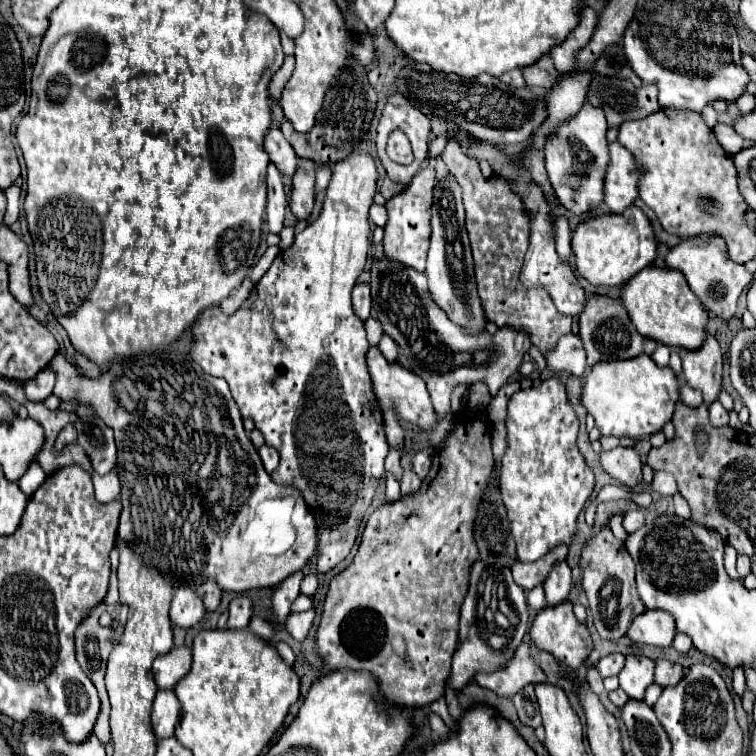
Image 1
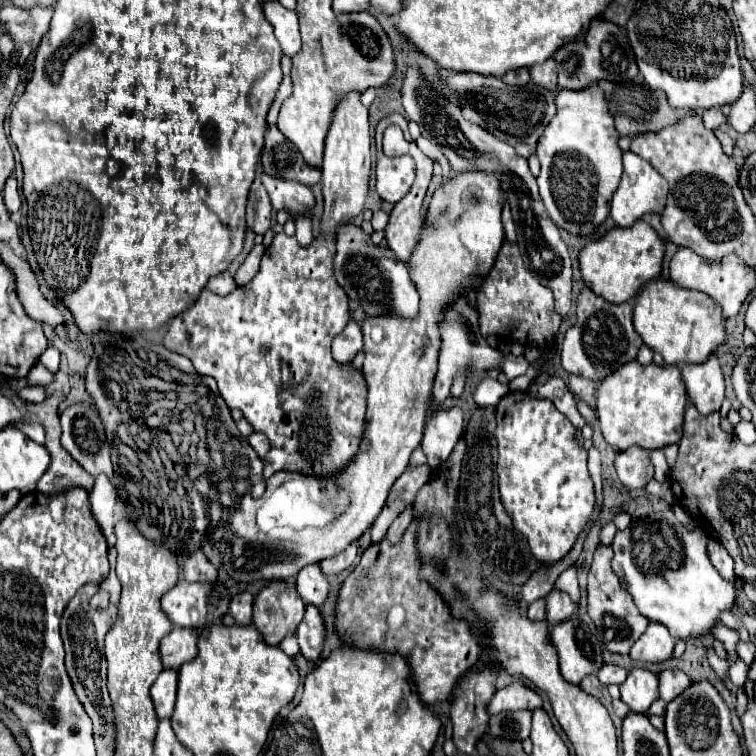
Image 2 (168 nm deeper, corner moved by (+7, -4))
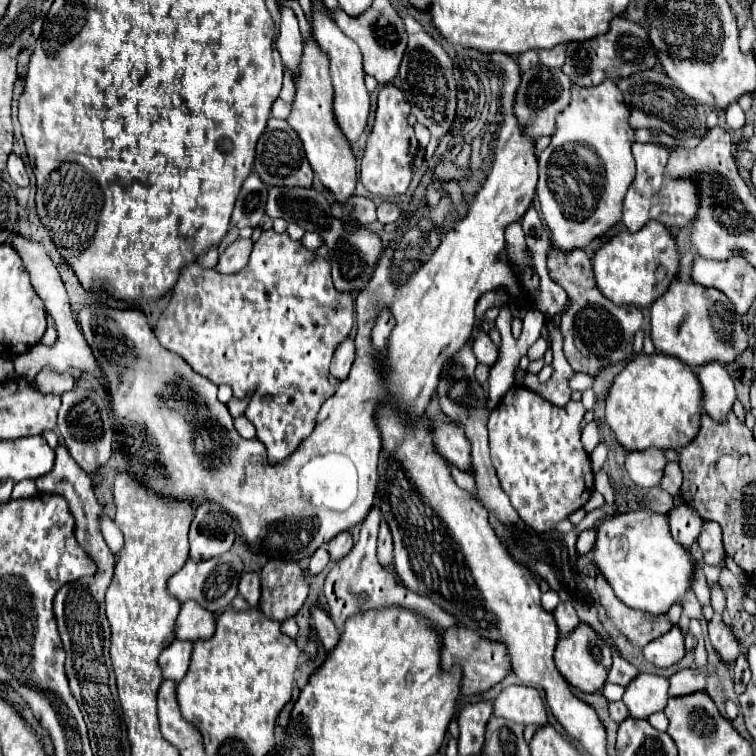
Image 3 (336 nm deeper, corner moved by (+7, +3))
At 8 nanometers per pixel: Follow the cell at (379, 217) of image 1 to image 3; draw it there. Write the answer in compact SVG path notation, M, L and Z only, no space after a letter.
M384 200L384 202L378 206L376 216L378 216L378 222L382 222L382 224L392 224L392 222L398 220L398 216L400 216L400 208L398 208L394 202Z

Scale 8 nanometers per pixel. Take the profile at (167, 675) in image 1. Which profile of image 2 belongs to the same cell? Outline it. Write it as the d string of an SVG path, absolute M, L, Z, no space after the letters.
M174 627L160 643L160 655L164 667L178 669L188 659L198 655L198 635L188 627Z

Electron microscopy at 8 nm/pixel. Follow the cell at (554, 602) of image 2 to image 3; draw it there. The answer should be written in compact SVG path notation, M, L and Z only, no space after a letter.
M560 602L552 614L554 614L554 618L556 618L556 624L558 624L558 630L560 630L562 636L564 636L566 632L574 630L574 628L578 626L578 622L580 622L574 606L568 604L568 602Z

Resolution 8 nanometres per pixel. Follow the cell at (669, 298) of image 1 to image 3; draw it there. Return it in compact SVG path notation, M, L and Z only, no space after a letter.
M672 280L668 290L652 302L650 338L658 352L676 356L688 366L702 366L714 360L726 364L732 362L748 346L748 336L742 328L742 316L734 312L732 302L726 298L726 294L714 288L704 288L700 284L680 280Z

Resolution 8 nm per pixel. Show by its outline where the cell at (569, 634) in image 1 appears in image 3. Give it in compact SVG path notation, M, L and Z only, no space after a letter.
M580 622L570 634L566 634L558 640L556 668L568 680L568 684L576 686L578 690L582 690L582 692L600 690L606 682L606 674L608 674L610 666L612 666L612 650L610 650L608 642L596 630L588 628L588 624Z

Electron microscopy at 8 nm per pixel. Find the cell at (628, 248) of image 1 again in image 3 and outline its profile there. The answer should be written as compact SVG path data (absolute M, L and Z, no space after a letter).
M648 222L638 232L620 232L604 242L592 256L592 272L600 292L618 306L650 306L678 272L678 250L670 230L660 222Z

